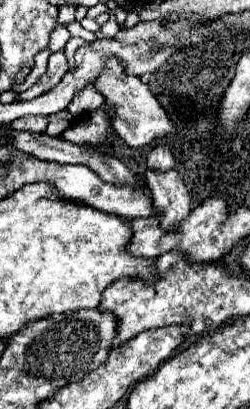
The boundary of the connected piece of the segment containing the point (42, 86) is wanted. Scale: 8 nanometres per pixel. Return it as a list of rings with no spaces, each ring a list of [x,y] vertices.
[[[63,51],[51,53],[47,71],[39,77],[39,81],[37,81],[31,89],[27,89],[25,93],[21,93],[17,99],[35,99],[35,97],[47,93],[49,89],[53,89],[53,87],[61,81],[61,77],[63,77],[65,73],[67,73],[67,59],[65,59]]]

